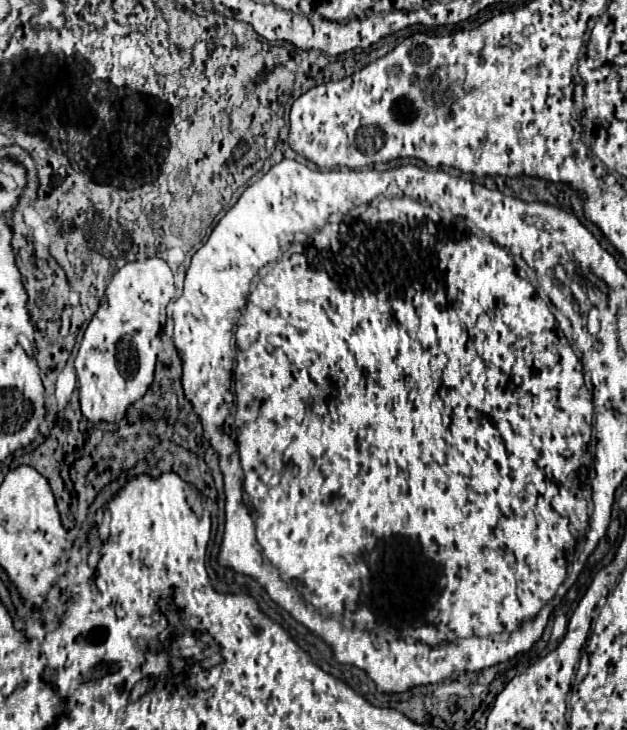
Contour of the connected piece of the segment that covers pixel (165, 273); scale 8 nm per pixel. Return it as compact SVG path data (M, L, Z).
M152 257L126 263L114 273L74 361L80 409L88 421L118 423L128 407L148 391L154 379L154 365L160 347L158 333L162 321L166 321L166 305L172 297L174 279L164 259Z

